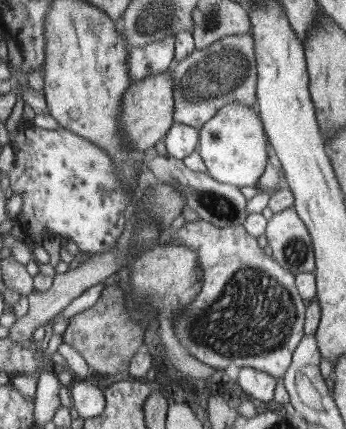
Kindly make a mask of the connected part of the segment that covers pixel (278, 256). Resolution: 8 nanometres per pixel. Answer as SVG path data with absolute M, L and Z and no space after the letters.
M294 205L267 220L265 235L267 245L272 248L272 257L280 267L295 275L316 270L311 234Z

